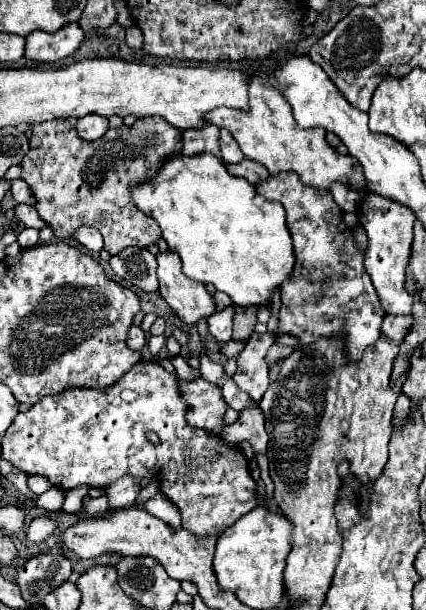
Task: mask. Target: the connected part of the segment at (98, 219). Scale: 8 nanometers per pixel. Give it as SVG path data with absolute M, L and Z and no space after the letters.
M160 117L138 119L132 127L110 129L96 141L78 137L68 119L52 119L32 125L30 149L20 163L20 177L28 183L36 197L38 215L52 227L54 237L68 239L78 227L94 227L104 237L104 249L110 255L130 245L148 247L160 239L160 227L142 213L130 199L128 187L148 179L158 163L182 149L182 131Z

